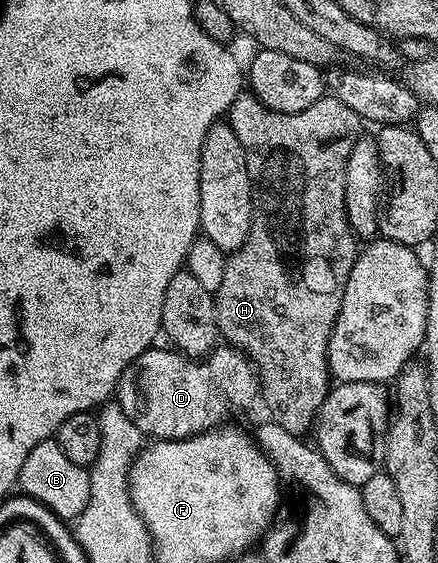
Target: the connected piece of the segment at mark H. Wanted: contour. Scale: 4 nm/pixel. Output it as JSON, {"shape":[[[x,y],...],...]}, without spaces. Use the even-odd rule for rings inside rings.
{"shape":[[[243,94],[232,102],[228,113],[228,123],[230,129],[236,134],[236,138],[240,138],[240,146],[246,149],[246,169],[252,194],[252,210],[250,211],[252,222],[246,241],[238,247],[238,251],[227,255],[224,278],[221,279],[220,286],[214,292],[218,334],[227,345],[235,346],[253,361],[258,373],[260,400],[261,403],[266,403],[266,408],[270,411],[269,419],[275,424],[284,426],[284,430],[301,437],[313,429],[318,410],[332,387],[332,377],[328,366],[328,338],[332,334],[336,314],[340,314],[342,309],[342,291],[346,285],[346,279],[360,251],[359,241],[348,226],[346,217],[344,166],[348,166],[348,154],[352,154],[352,146],[358,141],[359,136],[363,135],[364,121],[360,116],[357,120],[298,120],[298,113],[274,112],[268,106],[261,104],[253,94]]]}

